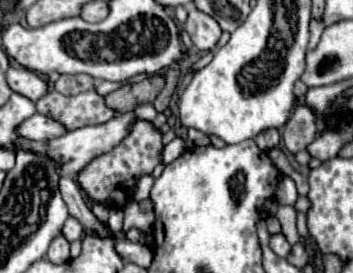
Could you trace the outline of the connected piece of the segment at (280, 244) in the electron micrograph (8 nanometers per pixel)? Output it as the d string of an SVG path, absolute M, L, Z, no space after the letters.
M283 234L273 236L271 242L269 242L269 246L271 246L271 250L273 250L277 256L287 256L287 254L289 254L289 242L285 240Z

